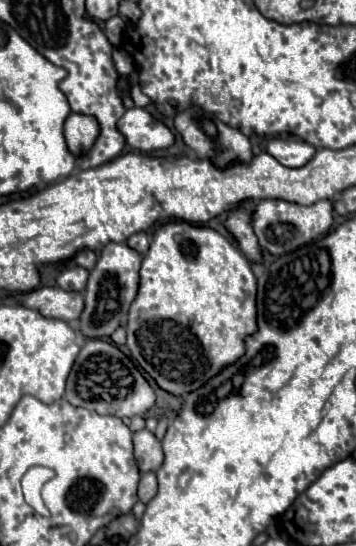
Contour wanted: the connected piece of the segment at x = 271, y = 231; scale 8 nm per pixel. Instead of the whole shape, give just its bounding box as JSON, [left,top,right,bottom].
[253,200,333,254]

